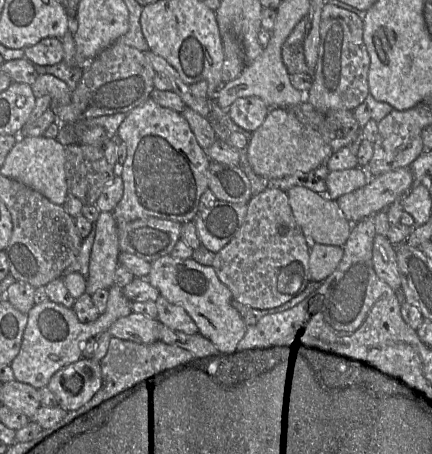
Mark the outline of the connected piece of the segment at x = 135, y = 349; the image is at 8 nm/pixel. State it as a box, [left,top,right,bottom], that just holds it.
[55,337,195,427]

